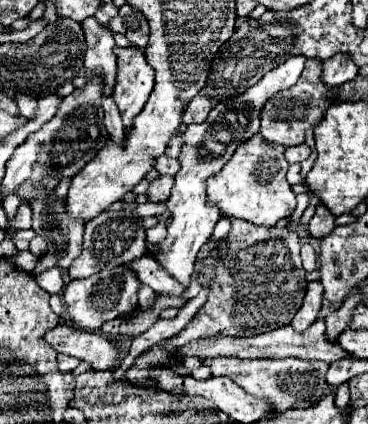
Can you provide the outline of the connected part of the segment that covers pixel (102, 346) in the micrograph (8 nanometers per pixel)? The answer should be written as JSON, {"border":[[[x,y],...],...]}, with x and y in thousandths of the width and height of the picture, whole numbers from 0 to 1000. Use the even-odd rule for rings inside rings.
{"border":[[[155,764],[122,783],[122,807],[155,830],[231,849],[253,873],[302,873],[323,854],[323,830],[302,802],[269,783],[209,778],[193,764]]]}

